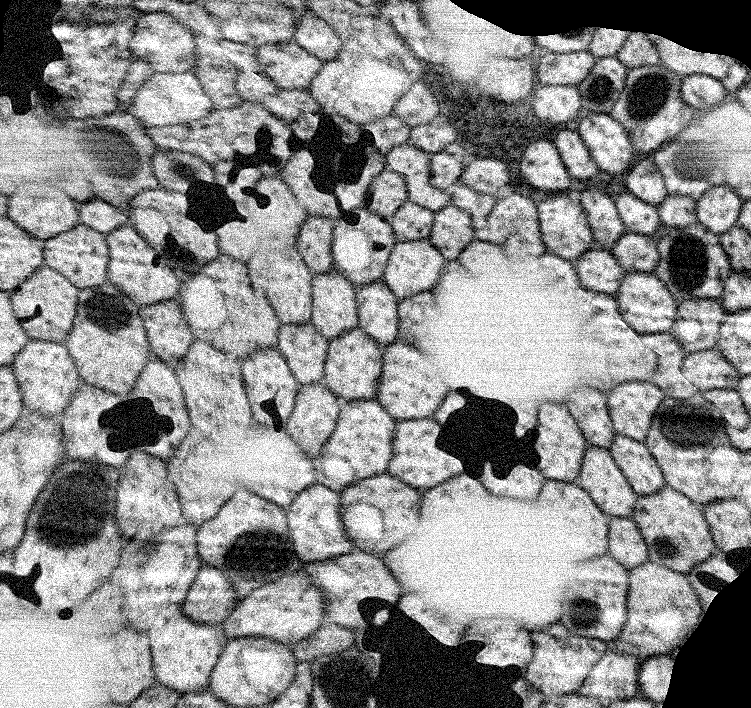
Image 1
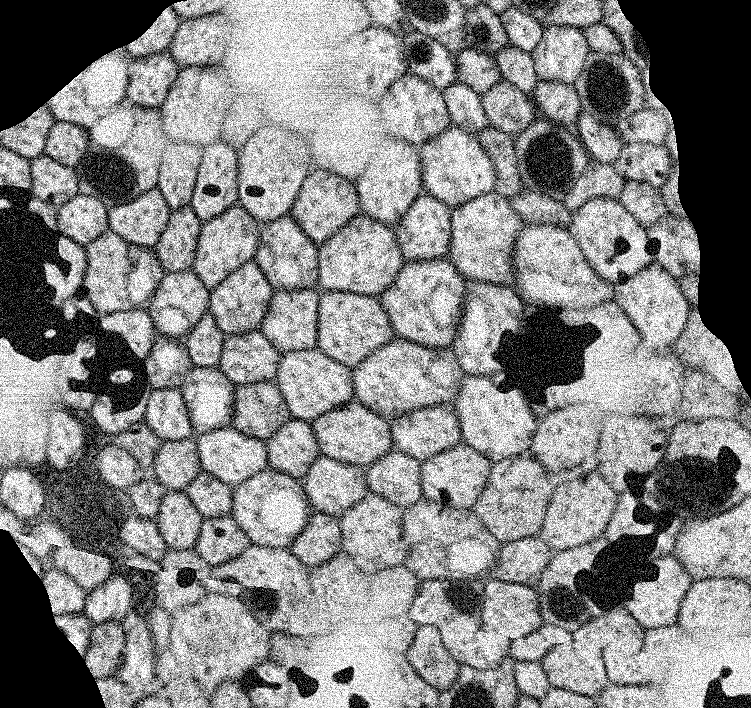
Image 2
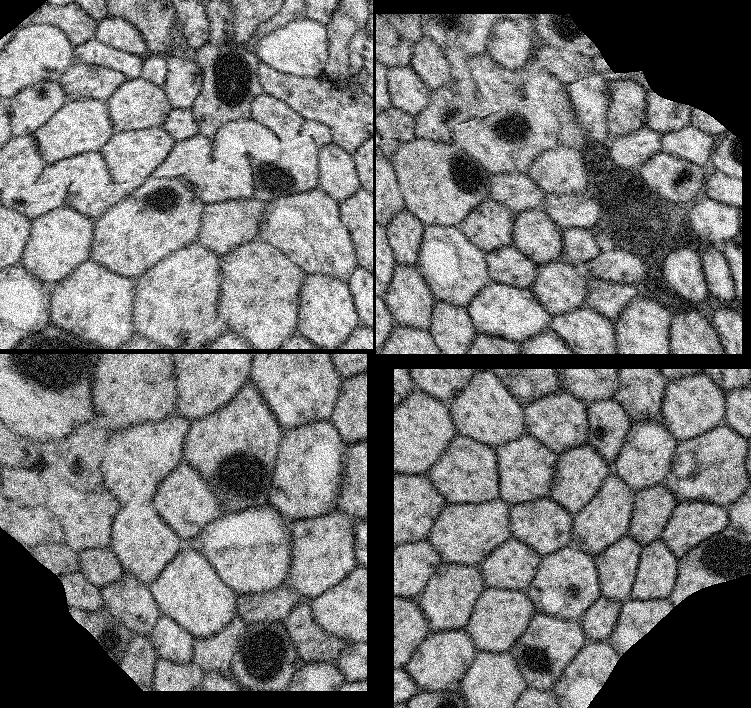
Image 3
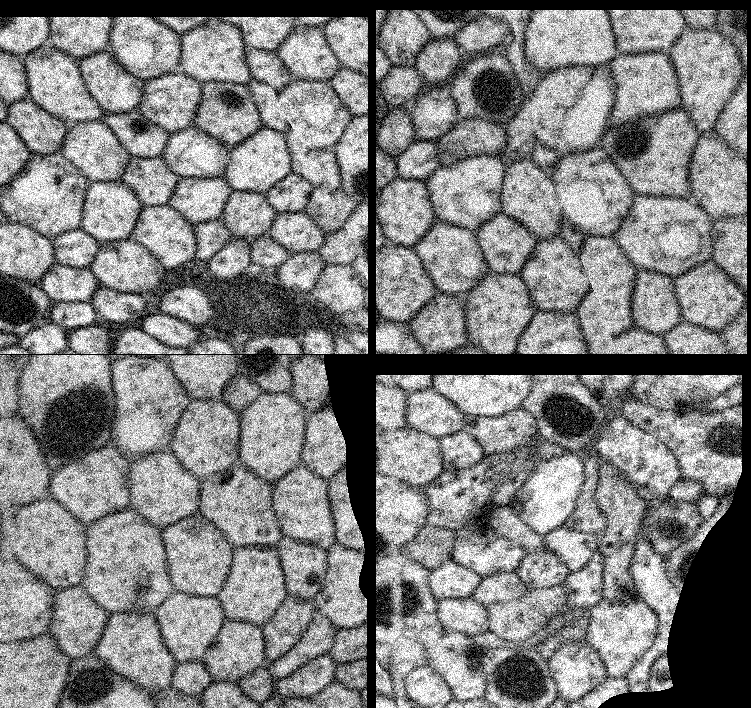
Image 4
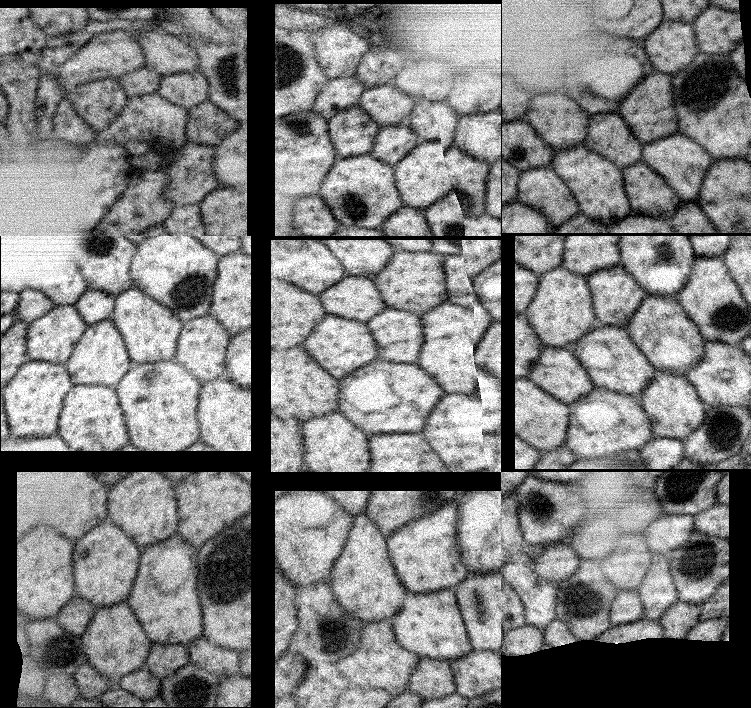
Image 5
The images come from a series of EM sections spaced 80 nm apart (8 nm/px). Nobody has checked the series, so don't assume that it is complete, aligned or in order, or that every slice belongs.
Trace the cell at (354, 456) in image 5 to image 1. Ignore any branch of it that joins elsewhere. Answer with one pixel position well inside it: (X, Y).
(204, 476)

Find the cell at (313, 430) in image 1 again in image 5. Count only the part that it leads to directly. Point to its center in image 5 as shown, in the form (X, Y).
(396, 329)

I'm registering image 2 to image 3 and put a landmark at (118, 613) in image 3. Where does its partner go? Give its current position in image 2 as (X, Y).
(690, 239)

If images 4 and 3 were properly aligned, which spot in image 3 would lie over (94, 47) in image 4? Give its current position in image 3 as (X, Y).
(557, 508)

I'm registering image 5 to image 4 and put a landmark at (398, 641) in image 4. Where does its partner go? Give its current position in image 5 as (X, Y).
(239, 31)

